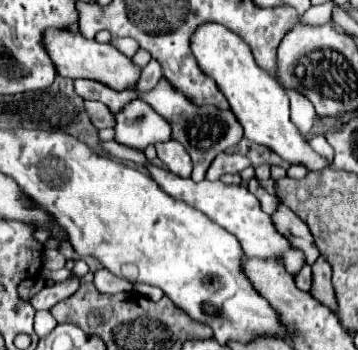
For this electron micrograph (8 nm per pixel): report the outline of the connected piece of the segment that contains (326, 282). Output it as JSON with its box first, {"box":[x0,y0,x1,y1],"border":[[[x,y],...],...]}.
{"box":[312,257,336,313],"border":[[[318,257],[318,261],[312,265],[312,297],[316,297],[322,305],[326,305],[328,309],[332,309],[336,313],[336,295],[330,283],[332,277],[332,269],[328,265],[328,261],[324,257]]]}

